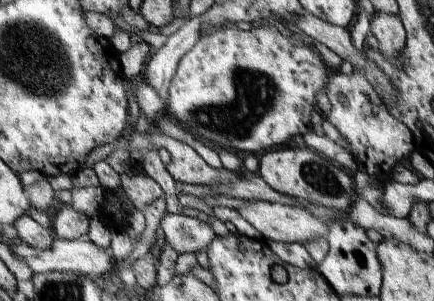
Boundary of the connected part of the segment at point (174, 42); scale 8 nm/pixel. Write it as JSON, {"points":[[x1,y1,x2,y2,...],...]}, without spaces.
{"points":[[199,16,190,17,184,26,167,36,164,46,154,50,150,60,144,64,146,82,164,98,164,102,167,100,169,86,175,77,180,58,198,42,203,33,201,22]]}

